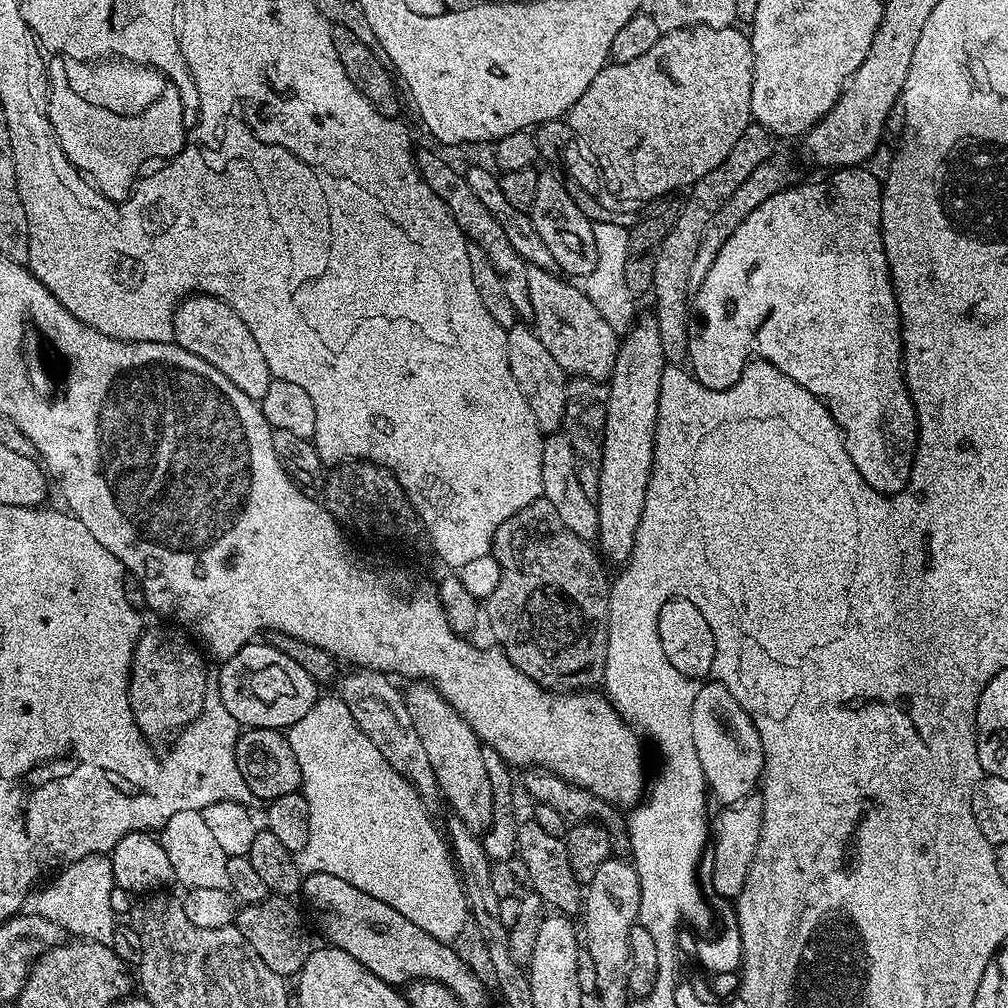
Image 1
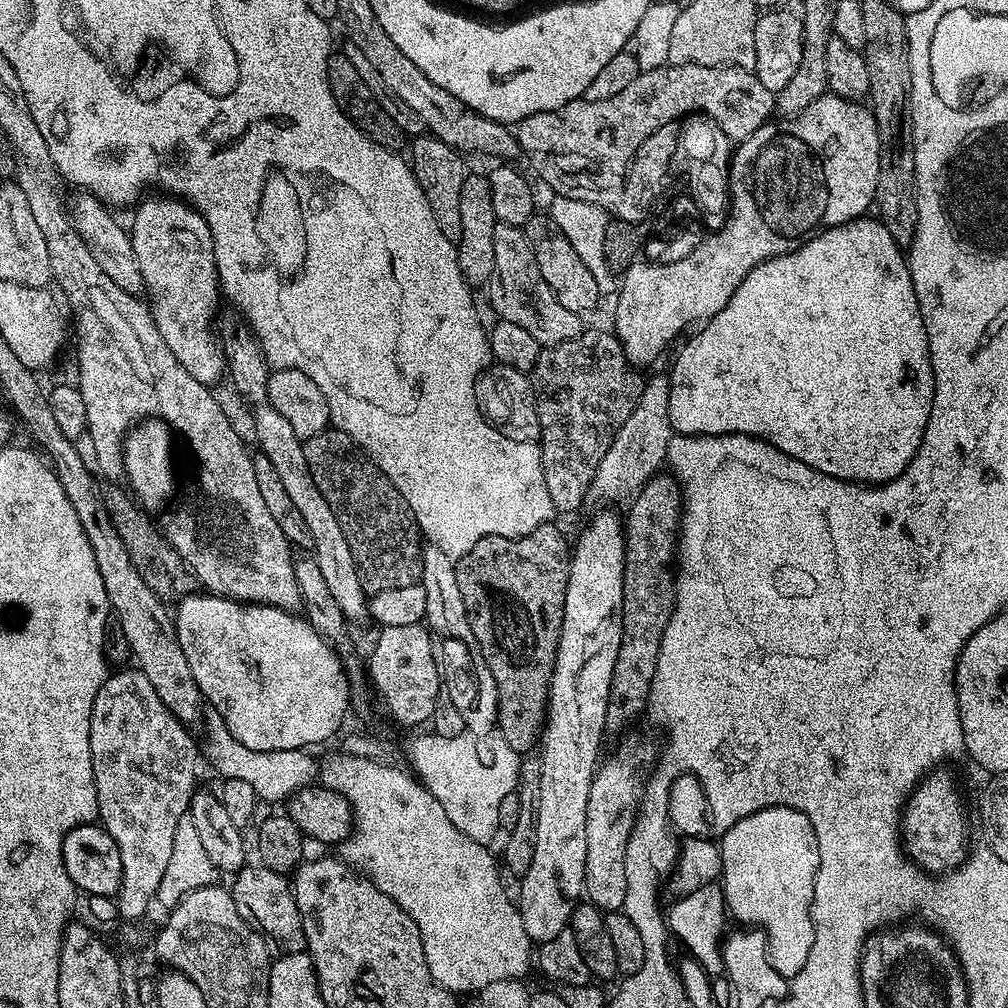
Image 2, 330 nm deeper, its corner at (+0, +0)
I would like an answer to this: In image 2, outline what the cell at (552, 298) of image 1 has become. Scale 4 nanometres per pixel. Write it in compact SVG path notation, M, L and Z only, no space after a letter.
M496 223L494 226L494 270L490 277L492 288L492 308L499 319L515 322L530 330L534 338L541 344L561 344L573 340L580 335L581 317L575 312L566 310L562 302L546 286L546 278L542 278L542 270L538 270L538 262L534 258L534 250L526 238L523 228L515 228L509 224Z

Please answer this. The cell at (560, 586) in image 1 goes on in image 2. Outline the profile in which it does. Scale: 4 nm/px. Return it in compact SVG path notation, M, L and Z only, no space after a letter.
M549 522L530 530L530 534L518 538L502 538L501 536L487 536L478 542L466 555L456 560L456 573L458 574L458 590L462 593L462 602L466 602L466 614L470 622L470 630L474 630L474 638L478 638L478 646L482 650L482 658L494 674L494 682L500 699L498 713L498 732L505 742L519 754L526 754L532 748L537 747L541 739L544 725L548 718L548 694L552 687L552 671L556 665L556 651L560 641L560 627L564 621L564 599L566 598L566 586L568 585L568 567L570 565L570 544L564 541L564 536L555 528L555 523Z

